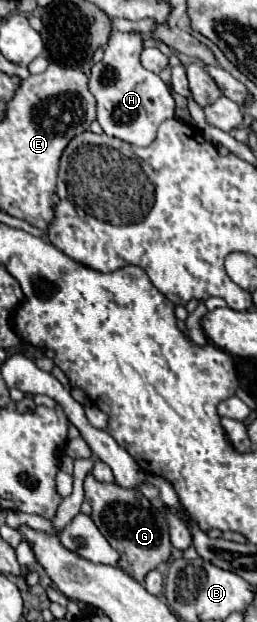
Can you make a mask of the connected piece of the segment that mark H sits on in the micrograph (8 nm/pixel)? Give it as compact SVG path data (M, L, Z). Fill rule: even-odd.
M114 31L108 47L104 51L104 59L92 67L88 87L96 99L96 119L106 135L128 141L136 147L148 147L156 139L156 129L162 121L174 117L174 99L166 87L166 83L152 71L146 71L140 63L140 51L144 47L142 33L120 33Z

